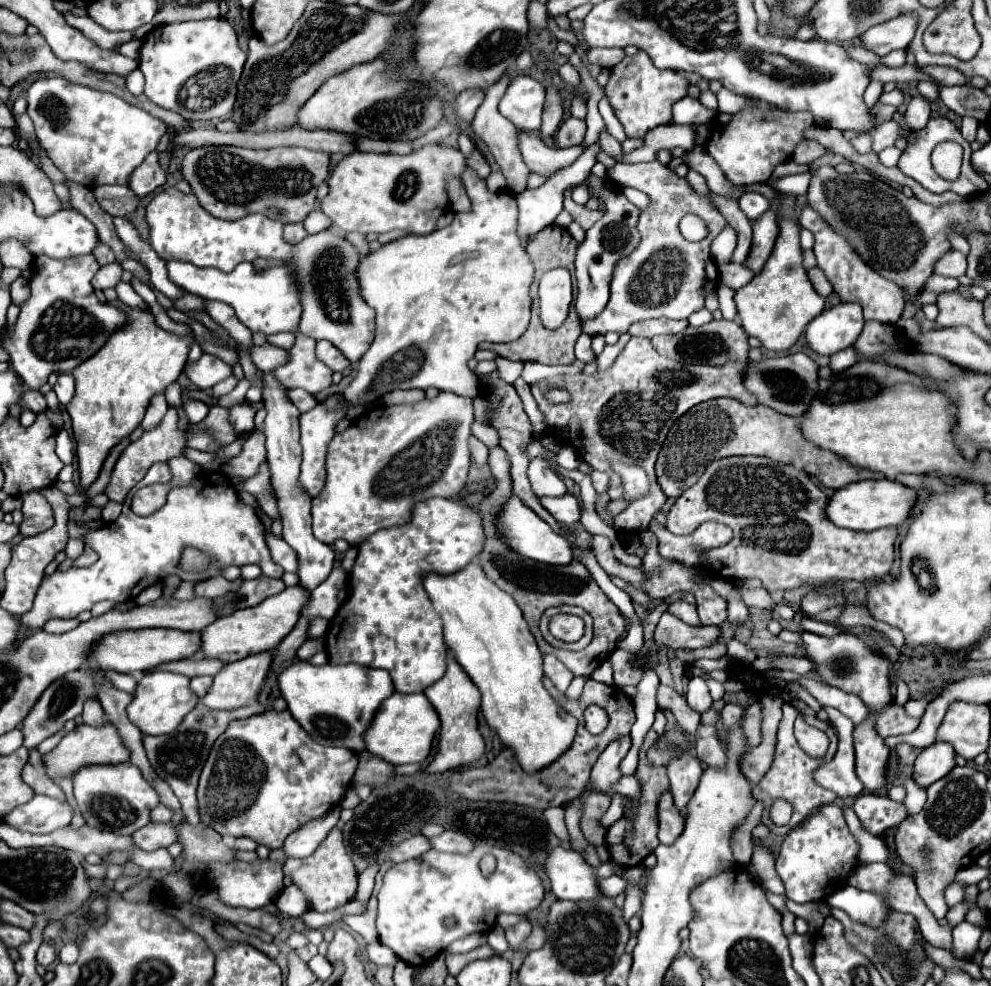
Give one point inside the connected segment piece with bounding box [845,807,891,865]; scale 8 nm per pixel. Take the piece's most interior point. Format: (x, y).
(872, 849)

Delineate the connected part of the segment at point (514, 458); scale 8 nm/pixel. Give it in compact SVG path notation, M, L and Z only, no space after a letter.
M497 371L491 373L491 375L487 375L487 377L491 379L491 383L481 383L481 389L479 389L479 391L481 391L481 395L489 401L491 411L495 413L493 427L499 431L501 447L509 453L509 459L511 459L513 493L517 493L517 497L519 497L529 509L533 509L545 523L549 523L549 525L553 527L553 531L557 531L557 533L563 535L561 525L559 525L559 523L551 517L551 513L539 503L539 499L535 497L535 493L533 493L533 489L531 489L531 485L529 485L529 481L527 481L527 465L529 465L529 461L527 461L527 457L525 457L525 445L527 445L527 441L533 437L533 427L531 427L531 423L529 423L529 419L527 419L527 415L525 415L525 411L523 411L523 403L521 403L521 399L519 399L515 387L509 385L509 383L505 383L503 379L499 379Z

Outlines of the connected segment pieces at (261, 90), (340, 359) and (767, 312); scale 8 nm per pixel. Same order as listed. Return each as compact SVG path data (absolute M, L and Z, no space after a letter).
M311 1L301 15L301 19L295 23L291 33L279 41L277 45L265 45L259 37L249 39L249 53L247 63L243 67L243 75L237 85L237 101L231 111L231 121L239 127L239 131L283 131L285 127L295 125L299 107L329 79L335 77L355 65L373 61L385 47L387 39L391 35L391 29L395 25L397 15L381 15L367 9L361 9L359 5L333 5L327 1Z
M319 341L317 343L317 357L323 359L323 363L327 363L333 371L343 371L347 369L351 363L343 357L343 353L329 341Z
M793 197L781 199L777 219L779 219L779 237L775 241L775 249L767 259L763 271L755 275L749 285L741 287L735 293L735 303L741 327L745 329L747 335L759 339L765 349L785 351L799 339L807 323L825 309L825 299L819 297L819 293L815 293L807 277L807 271L803 269L799 243L801 225L797 221L797 201Z

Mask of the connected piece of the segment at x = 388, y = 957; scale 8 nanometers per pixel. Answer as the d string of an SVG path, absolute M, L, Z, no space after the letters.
M380 942L368 944L367 953L369 960L377 965L394 966L398 961L393 951Z

